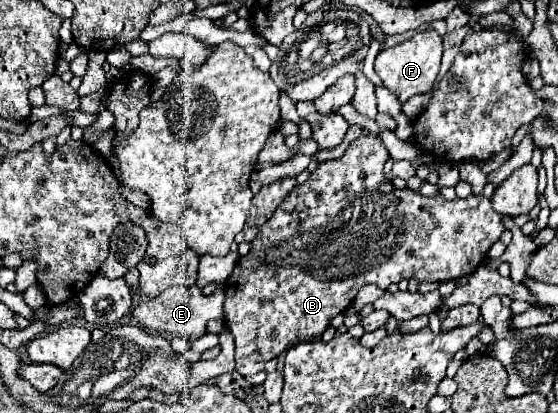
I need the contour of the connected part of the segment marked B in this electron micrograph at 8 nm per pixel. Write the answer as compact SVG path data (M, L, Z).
M368 133L368 135L360 135L356 141L352 141L346 149L346 153L340 159L330 159L330 161L322 161L314 173L310 173L310 179L298 187L294 187L294 191L290 191L290 195L286 195L286 199L280 203L278 211L274 211L274 215L260 227L258 235L254 237L254 241L250 243L250 253L240 257L230 279L226 279L224 283L224 325L226 329L234 335L236 341L236 371L250 383L250 385L260 385L264 381L264 363L278 357L280 353L284 353L288 347L292 347L294 343L304 341L304 337L320 337L326 327L330 325L330 321L338 315L344 313L348 309L348 305L354 301L356 293L368 285L374 283L380 289L388 289L390 283L398 283L402 279L416 279L418 283L428 281L428 283L444 283L444 281L456 281L462 279L466 275L470 275L472 271L476 271L484 257L488 257L488 249L500 239L504 225L502 225L502 215L498 215L492 209L490 199L486 199L484 195L470 195L466 199L454 199L454 201L446 201L442 195L438 197L426 197L414 189L398 189L394 187L386 177L384 177L384 163L390 159L388 149L384 147L384 141L380 139L380 135L376 133Z

